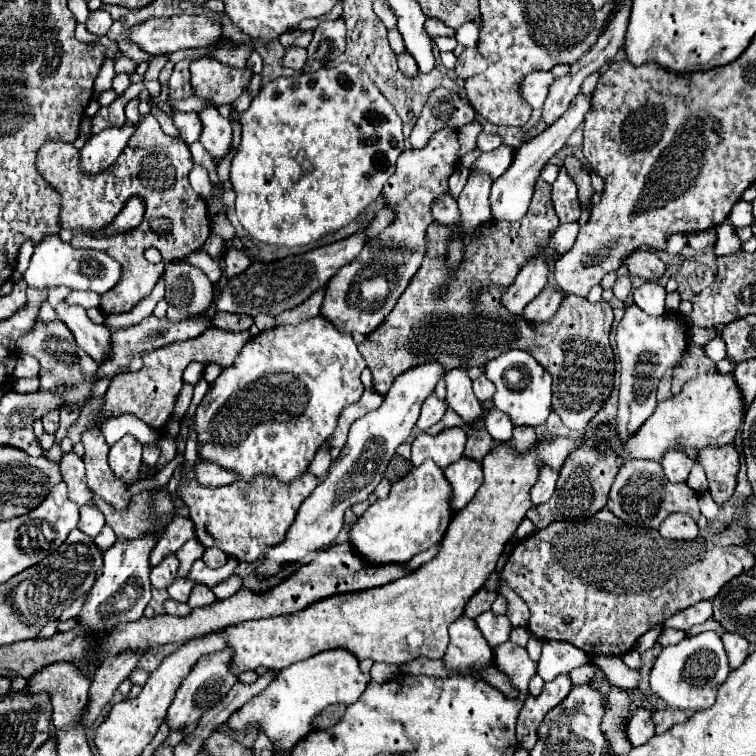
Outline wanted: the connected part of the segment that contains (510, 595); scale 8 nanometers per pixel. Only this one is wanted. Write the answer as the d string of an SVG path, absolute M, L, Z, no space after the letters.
M500 581L497 593L508 601L506 616L514 627L526 627L530 612L524 601L504 581Z

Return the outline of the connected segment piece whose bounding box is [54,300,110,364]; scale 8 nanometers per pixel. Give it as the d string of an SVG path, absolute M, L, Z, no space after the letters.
M64 300L54 308L58 318L70 328L78 346L90 354L98 364L110 350L110 332L106 326L96 326L82 306L70 306Z

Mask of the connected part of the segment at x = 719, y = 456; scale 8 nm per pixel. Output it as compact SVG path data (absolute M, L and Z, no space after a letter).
M724 444L722 448L698 448L696 462L704 468L708 478L708 492L714 502L722 506L734 492L736 474L740 468L740 454L736 444Z

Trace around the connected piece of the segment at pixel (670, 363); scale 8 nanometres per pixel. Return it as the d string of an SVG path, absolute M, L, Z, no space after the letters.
M636 304L626 308L626 314L616 332L620 356L620 400L616 416L616 432L624 444L652 416L656 408L656 386L666 370L672 370L686 350L686 326L680 314L648 316Z

